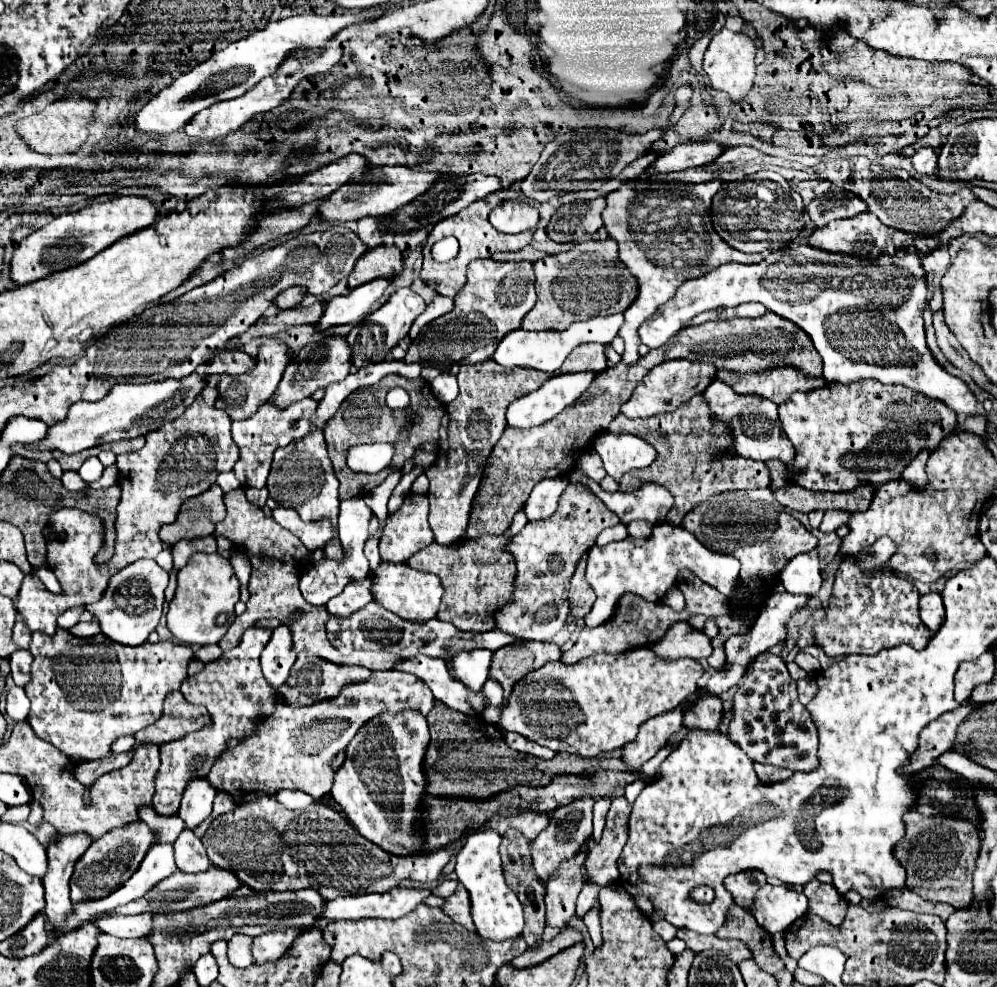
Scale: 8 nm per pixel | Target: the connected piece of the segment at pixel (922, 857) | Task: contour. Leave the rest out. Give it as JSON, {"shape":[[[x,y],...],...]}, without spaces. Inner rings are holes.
{"shape":[[[908,813],[904,817],[906,835],[896,845],[894,855],[906,867],[906,887],[924,899],[950,903],[954,909],[966,909],[972,903],[972,873],[980,851],[980,837],[970,821],[950,817],[924,817]]]}

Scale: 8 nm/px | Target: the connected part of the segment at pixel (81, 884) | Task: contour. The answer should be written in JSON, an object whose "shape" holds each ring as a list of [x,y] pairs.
{"shape":[[[126,825],[108,831],[102,835],[96,843],[92,843],[82,859],[78,859],[74,867],[74,875],[70,879],[70,889],[72,889],[72,903],[84,903],[90,899],[102,899],[110,893],[114,893],[122,883],[126,883],[142,863],[146,851],[150,849],[154,841],[154,833],[150,831],[148,825]]]}

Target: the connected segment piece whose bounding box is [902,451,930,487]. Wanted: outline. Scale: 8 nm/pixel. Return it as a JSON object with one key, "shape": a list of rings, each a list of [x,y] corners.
{"shape":[[[926,451],[926,453],[920,453],[912,463],[910,463],[910,467],[906,467],[906,471],[902,473],[902,479],[906,479],[912,487],[926,487],[926,479],[928,479],[928,475],[926,475],[926,461],[928,461],[928,457],[930,457],[930,451]]]}

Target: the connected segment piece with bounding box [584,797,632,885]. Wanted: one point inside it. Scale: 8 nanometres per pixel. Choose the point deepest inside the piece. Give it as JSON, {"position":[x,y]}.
{"position":[602,860]}

